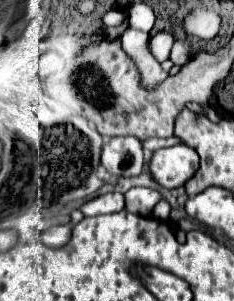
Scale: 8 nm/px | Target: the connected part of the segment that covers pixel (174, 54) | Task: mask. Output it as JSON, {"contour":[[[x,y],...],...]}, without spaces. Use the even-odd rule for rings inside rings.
{"contour":[[[176,40],[176,42],[174,42],[174,48],[172,48],[172,52],[170,52],[170,60],[172,60],[172,64],[184,66],[184,64],[190,60],[190,46],[188,46],[186,42]]]}

